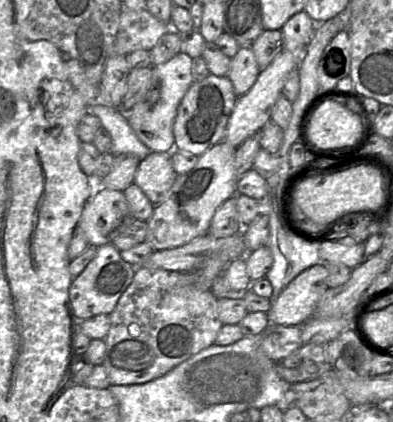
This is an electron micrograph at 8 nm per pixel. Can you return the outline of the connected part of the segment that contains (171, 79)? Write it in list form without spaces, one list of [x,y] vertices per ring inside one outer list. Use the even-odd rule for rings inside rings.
[[[179,52],[167,62],[153,65],[151,85],[146,94],[132,110],[119,111],[129,119],[130,127],[136,137],[152,151],[170,153],[175,148],[173,124],[179,103],[194,82],[191,72],[192,61],[189,55]]]

